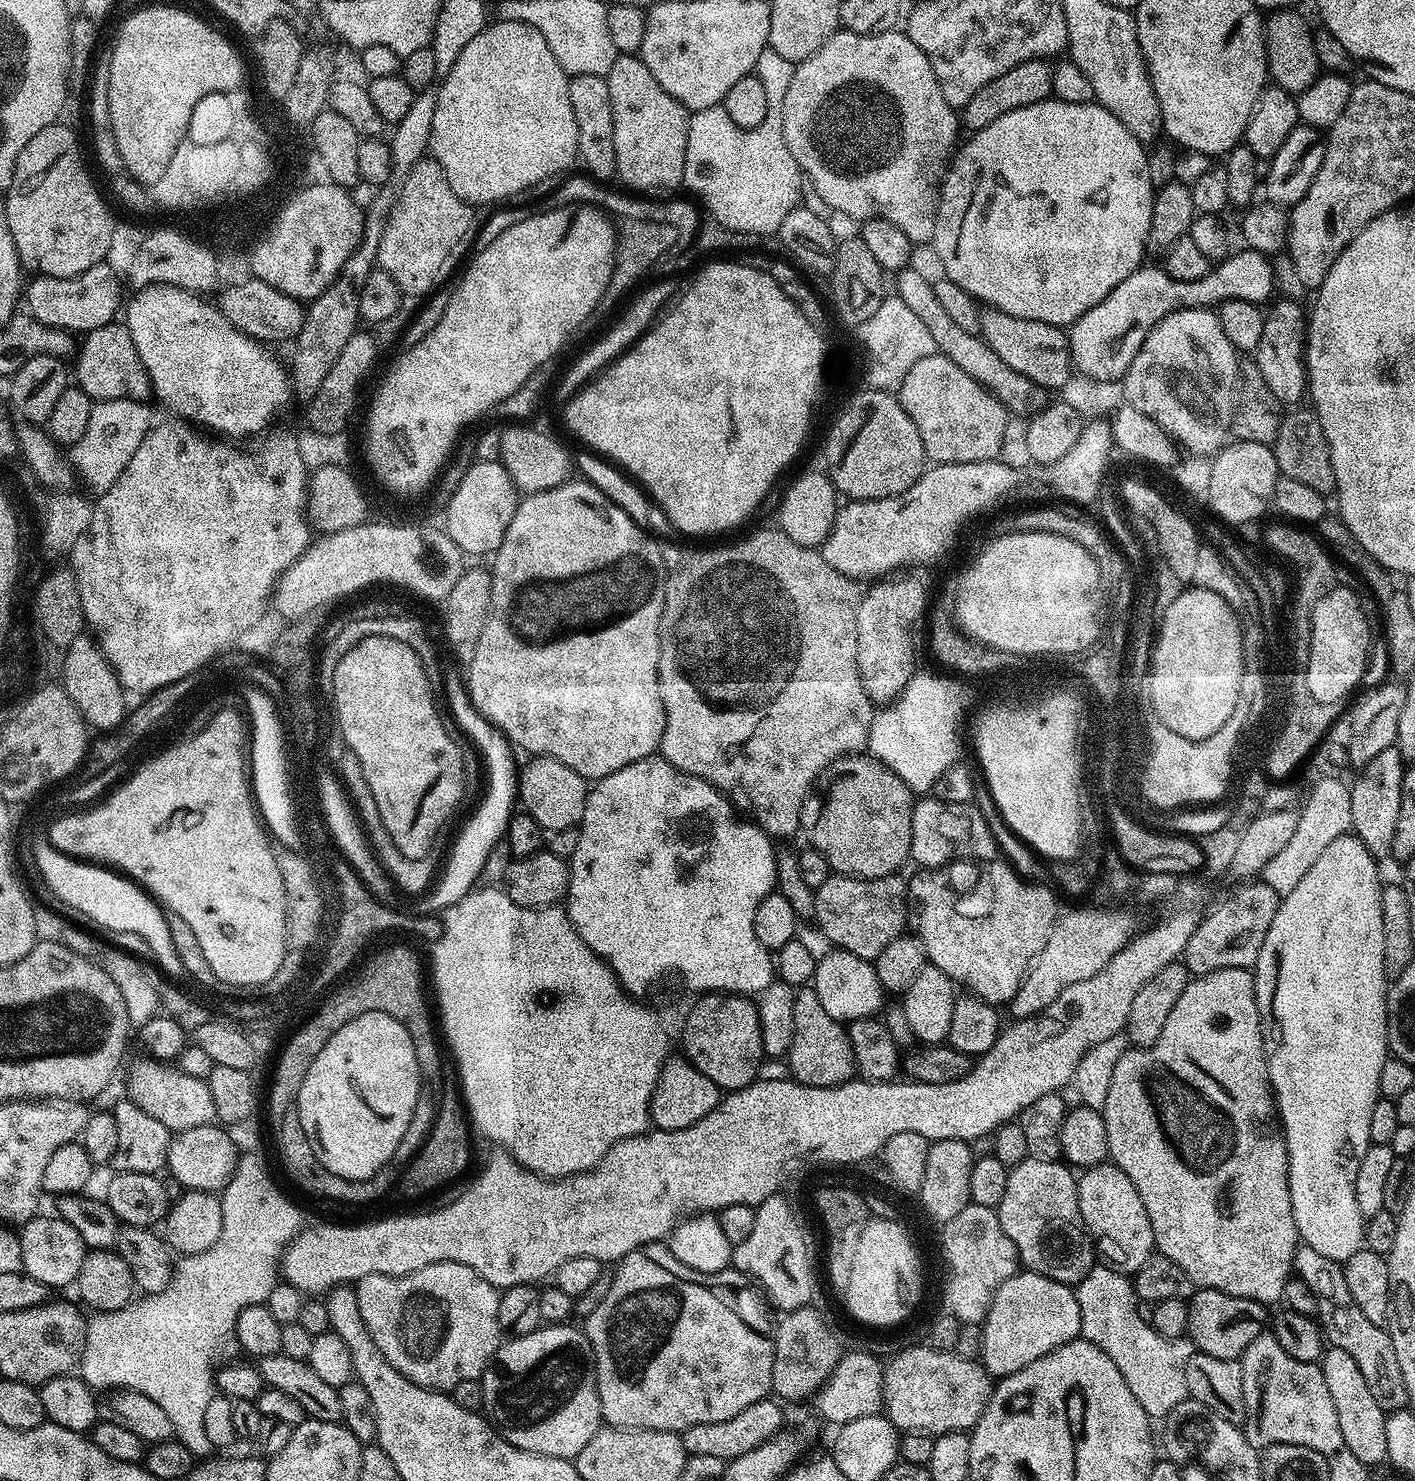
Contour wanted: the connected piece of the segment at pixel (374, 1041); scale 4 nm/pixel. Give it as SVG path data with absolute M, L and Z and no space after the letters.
M372 1012L358 1014L322 1046L318 1058L310 1062L306 1078L297 1094L298 1114L302 1130L306 1130L308 1144L314 1150L318 1162L347 1180L368 1179L387 1169L393 1163L399 1140L410 1125L415 1103L419 1101L421 1076L414 1042L406 1034L406 1026L390 1014Z

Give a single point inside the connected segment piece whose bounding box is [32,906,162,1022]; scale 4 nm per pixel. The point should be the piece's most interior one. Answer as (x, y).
(142, 996)

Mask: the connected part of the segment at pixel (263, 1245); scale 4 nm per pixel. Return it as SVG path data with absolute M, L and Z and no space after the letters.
M249 1157L244 1160L240 1166L240 1171L237 1172L235 1183L227 1183L222 1189L222 1234L218 1238L218 1242L214 1242L214 1246L210 1246L205 1252L199 1252L193 1256L181 1255L175 1261L172 1269L172 1281L166 1286L166 1290L155 1294L145 1295L144 1300L137 1299L135 1302L127 1304L124 1308L119 1308L113 1312L98 1312L95 1313L87 1321L88 1329L86 1330L86 1338L84 1339L84 1353L80 1356L78 1365L79 1375L84 1381L89 1384L94 1390L100 1388L110 1388L109 1390L132 1389L146 1394L147 1398L152 1398L154 1402L162 1406L166 1412L170 1422L175 1439L186 1446L186 1450L190 1450L193 1457L208 1458L213 1455L214 1449L210 1438L206 1438L206 1425L204 1418L206 1415L206 1406L210 1406L214 1395L214 1367L212 1368L212 1347L216 1344L216 1339L219 1336L235 1333L236 1323L238 1322L238 1314L242 1314L242 1310L246 1310L252 1304L264 1304L267 1301L268 1295L272 1287L278 1283L276 1276L276 1267L281 1267L282 1257L285 1255L289 1244L296 1238L301 1231L300 1212L296 1209L296 1204L292 1200L287 1200L284 1197L284 1192L278 1185L272 1181L272 1176L268 1173L269 1165L266 1160L257 1160L255 1157Z

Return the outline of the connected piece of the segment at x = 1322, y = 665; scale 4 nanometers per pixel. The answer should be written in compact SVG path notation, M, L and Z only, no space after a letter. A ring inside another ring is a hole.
M1337 586L1331 588L1314 606L1312 616L1312 637L1310 638L1310 690L1315 697L1327 706L1341 703L1338 693L1344 692L1348 697L1355 693L1360 679L1364 676L1364 667L1368 664L1368 647L1372 644L1372 632L1368 629L1368 616L1360 605L1360 600L1348 588Z

